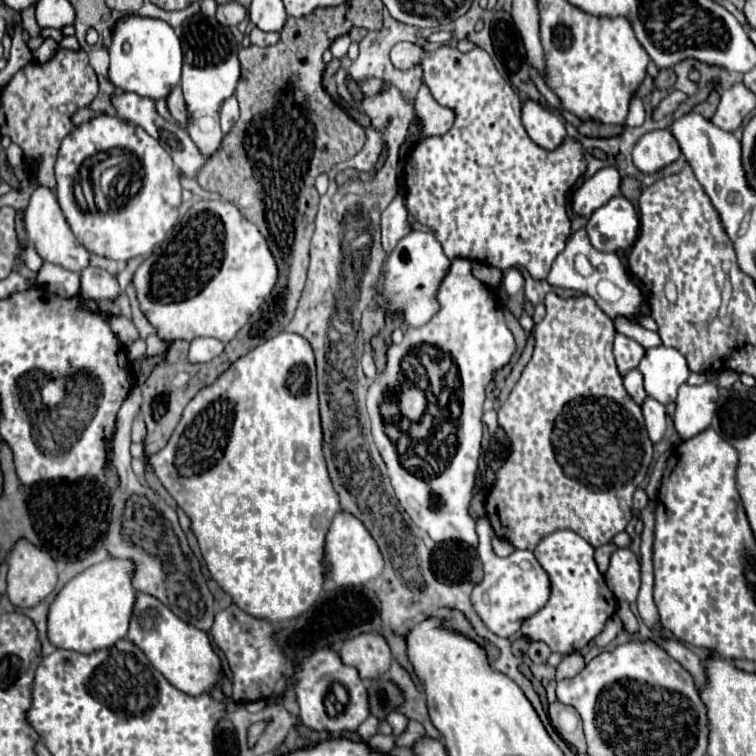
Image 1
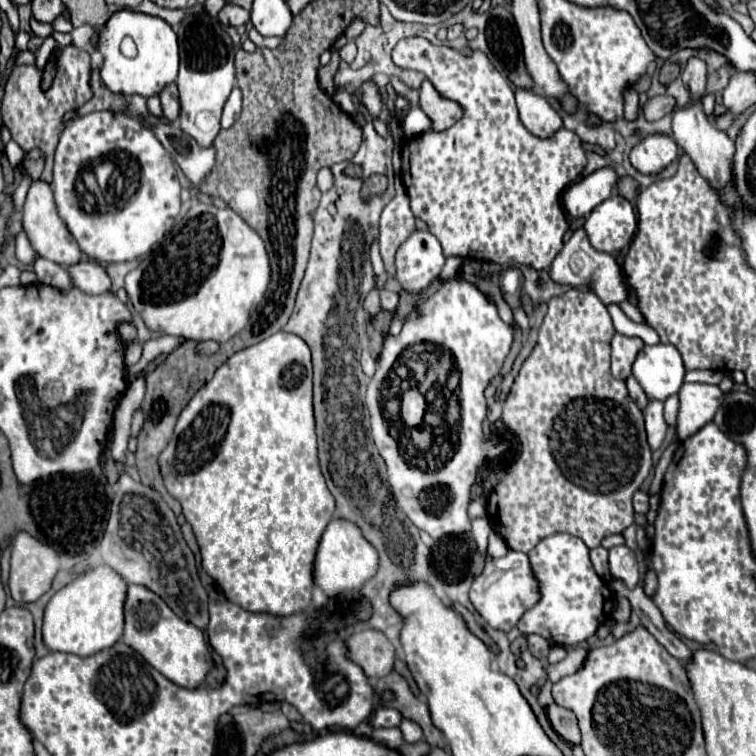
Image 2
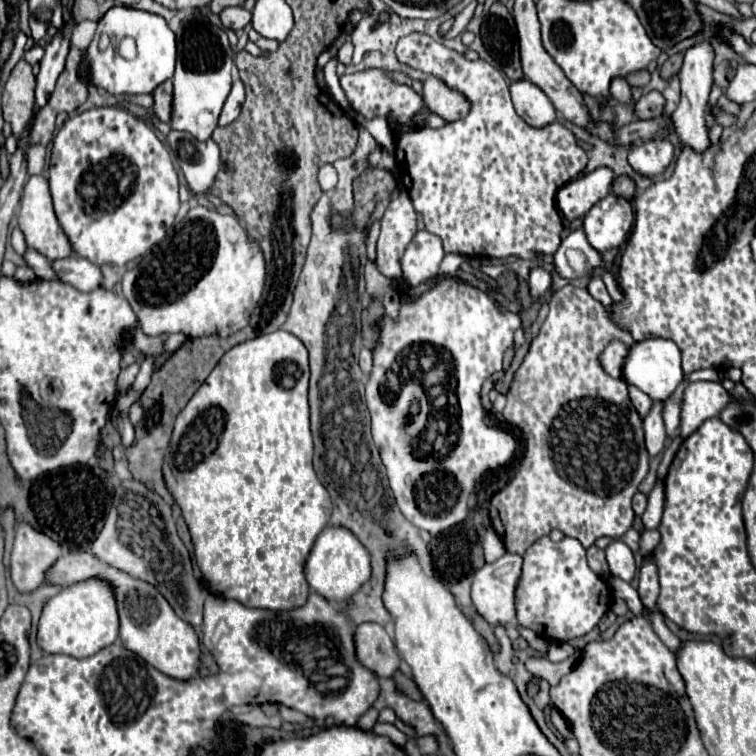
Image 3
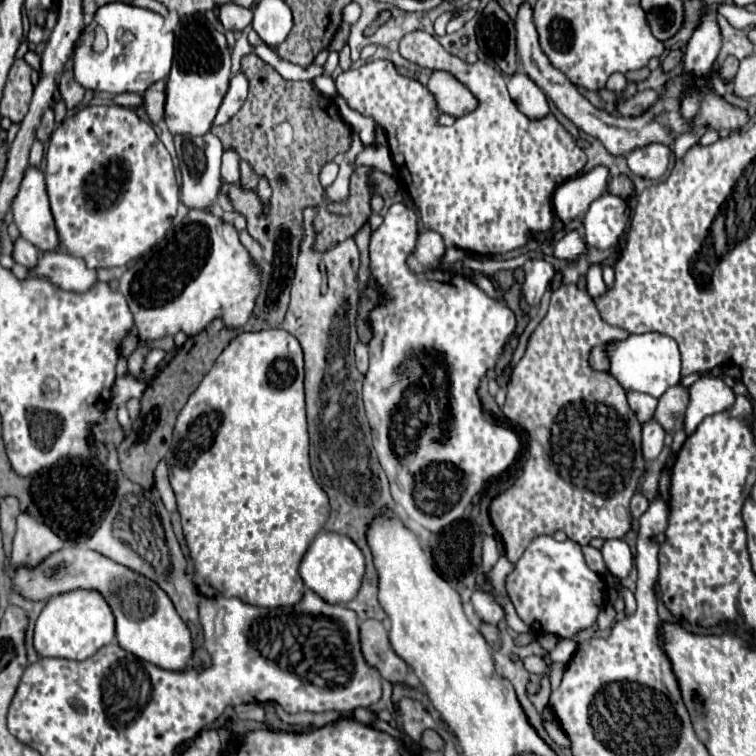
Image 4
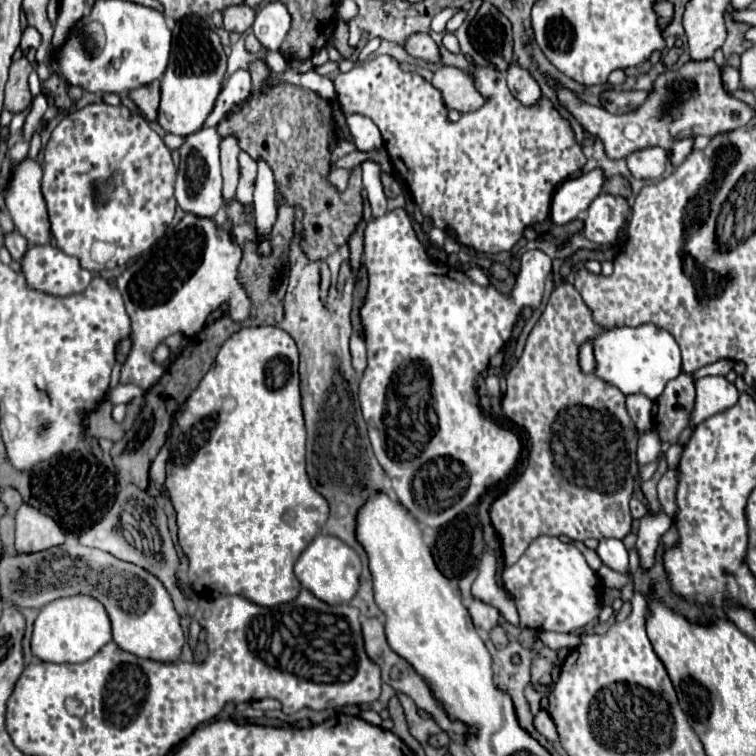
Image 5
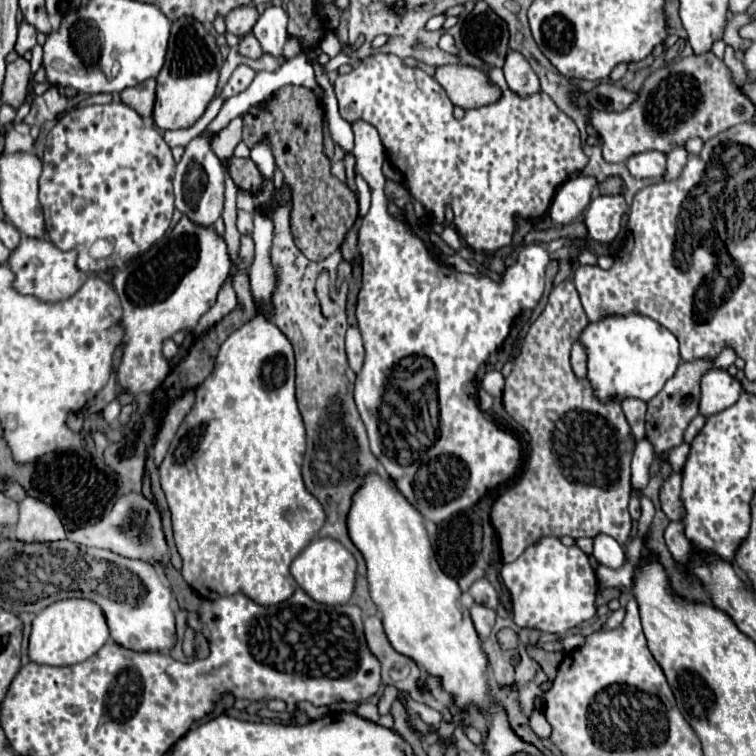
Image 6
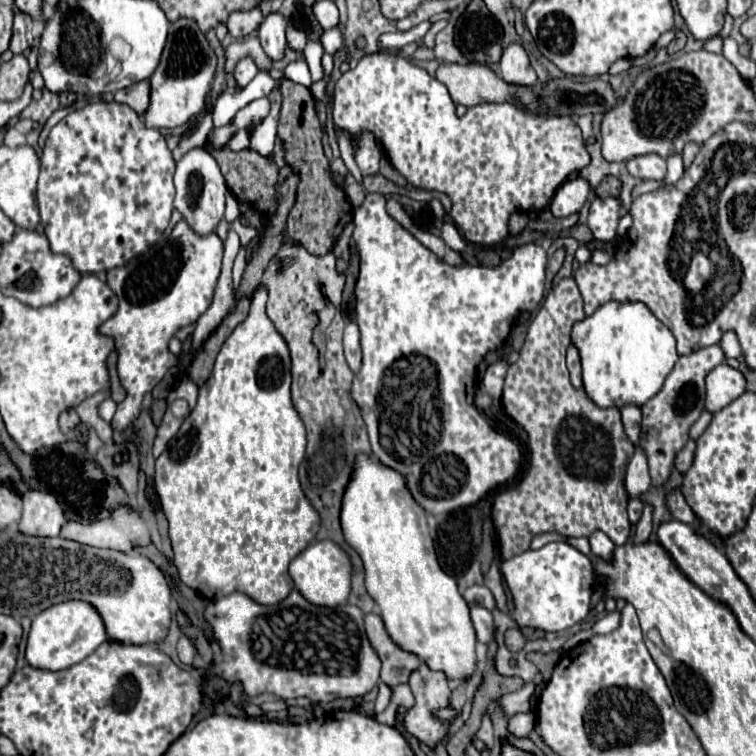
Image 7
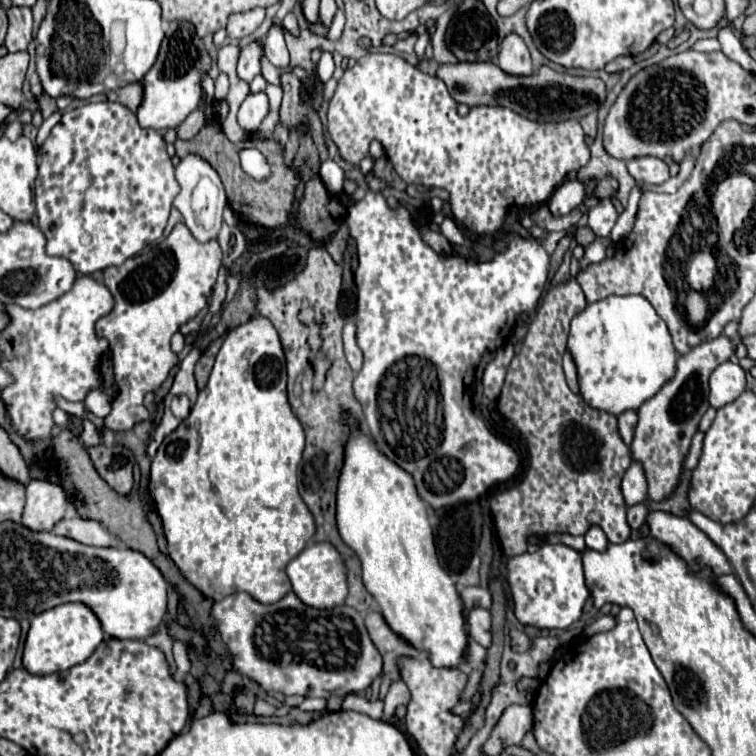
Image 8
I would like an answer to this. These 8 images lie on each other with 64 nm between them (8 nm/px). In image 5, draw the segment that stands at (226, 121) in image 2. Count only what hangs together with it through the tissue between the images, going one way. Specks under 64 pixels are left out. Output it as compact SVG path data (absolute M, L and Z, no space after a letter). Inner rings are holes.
M236 70L226 82L224 88L220 90L220 96L216 98L216 104L212 108L212 112L208 114L208 120L204 122L204 126L216 126L222 118L226 118L232 110L234 104L246 100L252 92L252 78L248 70Z

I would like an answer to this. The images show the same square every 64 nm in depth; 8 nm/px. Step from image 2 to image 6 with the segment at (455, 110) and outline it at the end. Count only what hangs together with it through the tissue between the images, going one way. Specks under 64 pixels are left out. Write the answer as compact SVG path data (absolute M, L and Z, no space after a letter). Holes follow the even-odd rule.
M462 64L438 66L434 78L446 90L452 104L464 110L492 104L502 96L500 88L488 80L488 74L482 68Z

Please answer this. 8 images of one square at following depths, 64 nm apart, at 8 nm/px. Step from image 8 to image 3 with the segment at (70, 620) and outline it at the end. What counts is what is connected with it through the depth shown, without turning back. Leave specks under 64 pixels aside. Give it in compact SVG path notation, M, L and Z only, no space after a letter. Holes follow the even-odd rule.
M100 580L72 584L50 598L38 622L38 646L48 654L88 658L118 638L118 610L112 586Z

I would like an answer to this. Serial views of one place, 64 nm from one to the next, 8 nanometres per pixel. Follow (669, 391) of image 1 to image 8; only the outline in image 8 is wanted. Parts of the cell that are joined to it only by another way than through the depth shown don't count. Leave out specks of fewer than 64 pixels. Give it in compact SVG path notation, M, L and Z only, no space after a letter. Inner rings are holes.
M640 294L606 296L572 318L568 352L578 370L580 396L608 414L638 410L676 374L676 350L666 322Z

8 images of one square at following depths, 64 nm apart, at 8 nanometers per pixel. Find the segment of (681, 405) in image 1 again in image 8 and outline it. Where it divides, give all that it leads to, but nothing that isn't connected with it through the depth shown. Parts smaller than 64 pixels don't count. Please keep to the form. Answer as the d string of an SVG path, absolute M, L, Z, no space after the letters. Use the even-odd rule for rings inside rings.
M724 362L710 376L710 406L722 408L746 390L746 374L740 364Z

